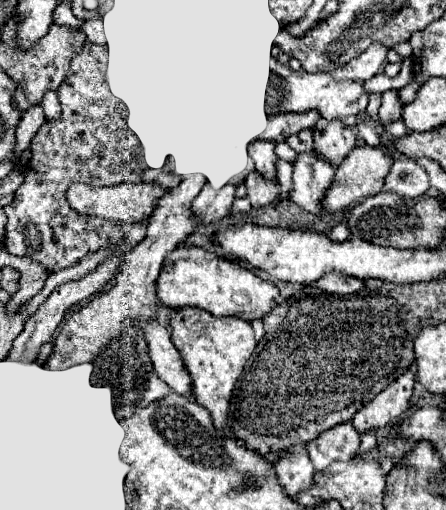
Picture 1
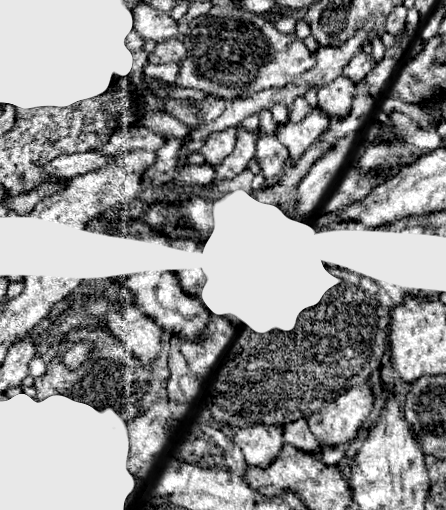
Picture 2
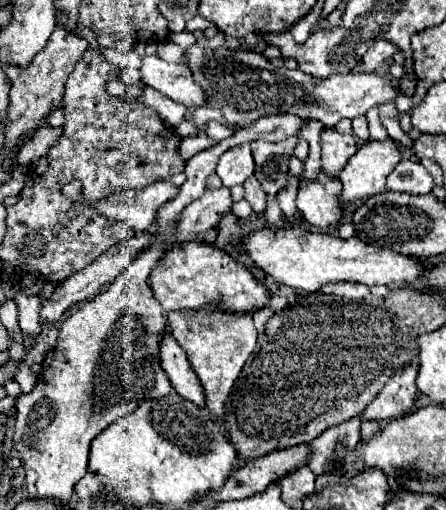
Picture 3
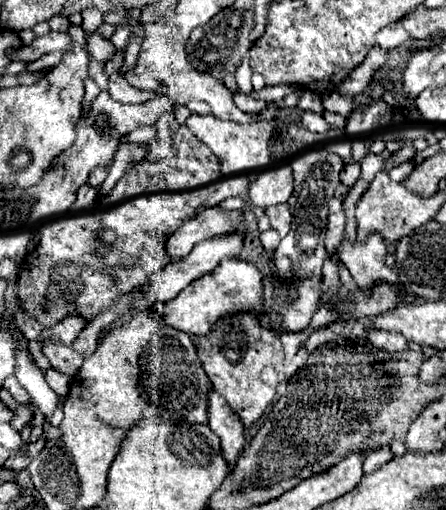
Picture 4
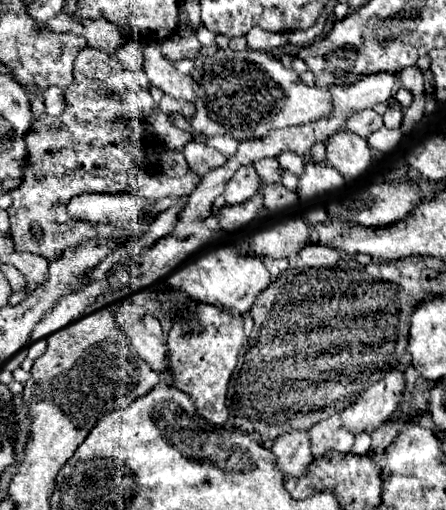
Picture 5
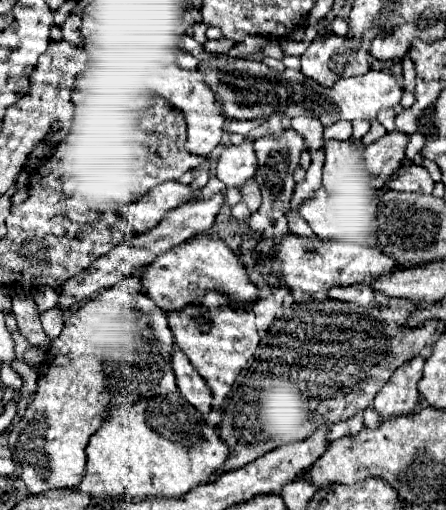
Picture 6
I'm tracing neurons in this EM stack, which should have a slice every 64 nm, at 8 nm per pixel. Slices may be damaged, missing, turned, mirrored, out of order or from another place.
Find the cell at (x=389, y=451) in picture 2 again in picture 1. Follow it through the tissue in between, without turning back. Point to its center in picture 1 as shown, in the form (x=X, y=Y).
(x=422, y=500)

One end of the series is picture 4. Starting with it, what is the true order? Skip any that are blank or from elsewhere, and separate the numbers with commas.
4, 6, 3, 1, 5, 2

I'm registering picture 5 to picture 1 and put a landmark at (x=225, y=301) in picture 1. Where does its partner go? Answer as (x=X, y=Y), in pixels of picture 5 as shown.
(x=215, y=287)

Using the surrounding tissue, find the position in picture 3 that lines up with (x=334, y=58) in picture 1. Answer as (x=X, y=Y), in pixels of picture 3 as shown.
(x=334, y=58)

